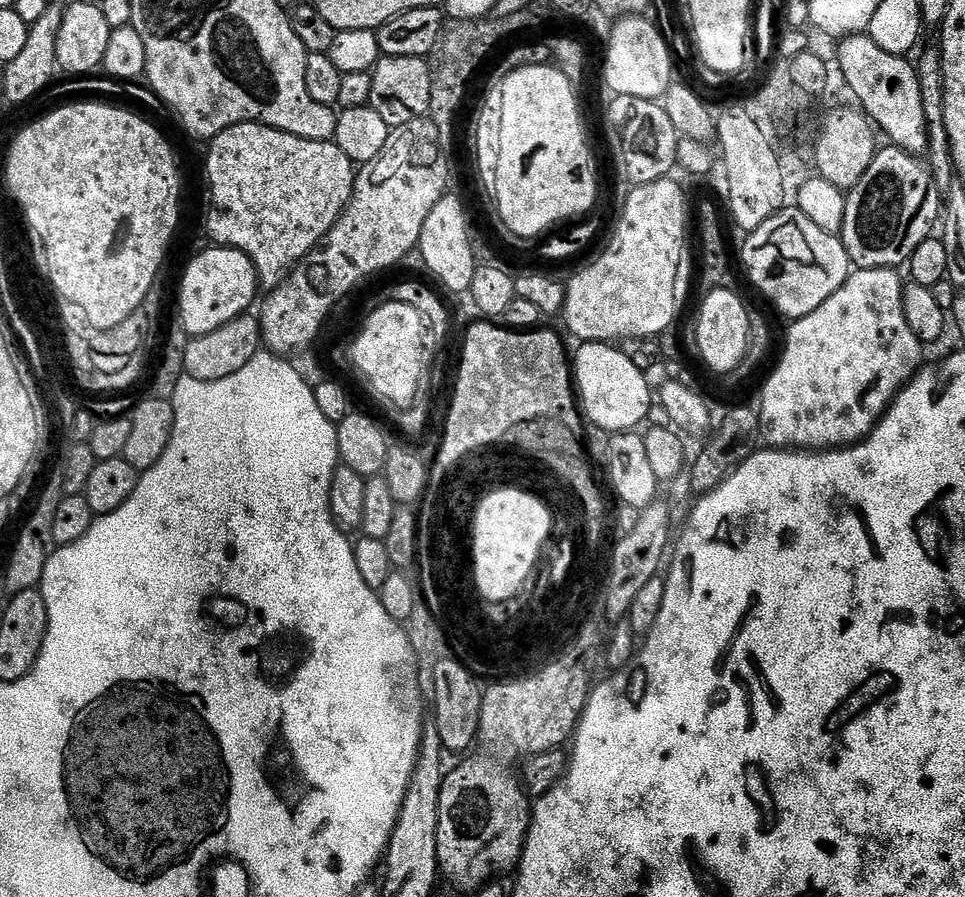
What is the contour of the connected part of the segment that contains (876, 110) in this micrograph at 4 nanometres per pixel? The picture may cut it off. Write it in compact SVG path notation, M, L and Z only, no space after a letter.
M849 34L839 41L840 72L856 95L855 103L867 112L881 133L889 136L891 143L905 148L913 154L924 154L928 150L928 127L926 114L922 110L920 75L908 58L895 56L867 34Z

